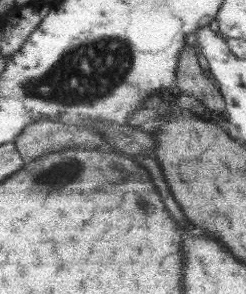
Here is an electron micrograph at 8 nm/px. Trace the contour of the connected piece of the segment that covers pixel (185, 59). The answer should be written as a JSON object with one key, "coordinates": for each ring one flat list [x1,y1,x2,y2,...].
{"coordinates":[[188,44,180,50,171,92,192,96,206,109,225,117,224,104,215,82,200,68,194,47]]}

